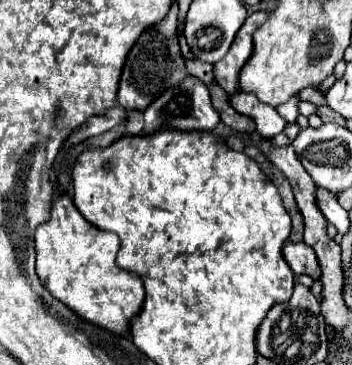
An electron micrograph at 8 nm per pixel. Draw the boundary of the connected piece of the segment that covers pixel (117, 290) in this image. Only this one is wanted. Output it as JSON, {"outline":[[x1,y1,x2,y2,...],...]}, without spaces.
{"outline":[[58,193,50,207,50,217,36,229,36,273,42,285,66,303,82,319,100,325,116,335,128,331,128,321,140,311,144,285,136,273,116,265,120,241,86,221,72,201,72,193]]}

